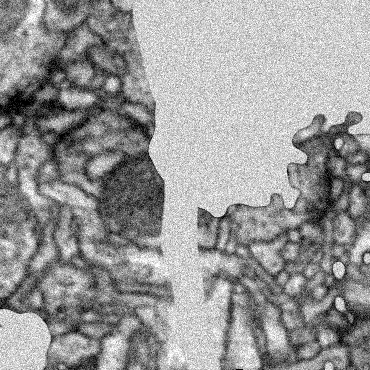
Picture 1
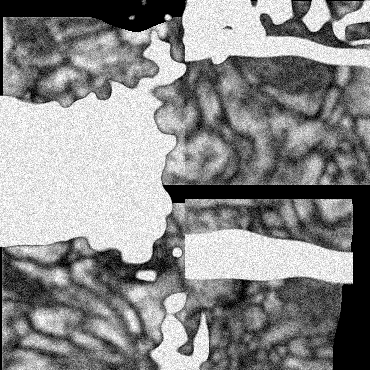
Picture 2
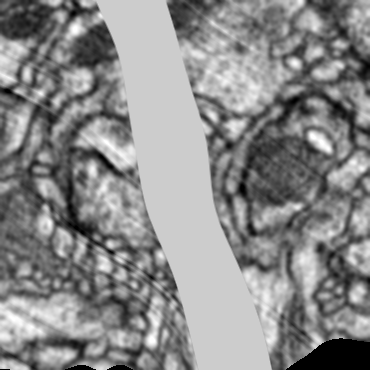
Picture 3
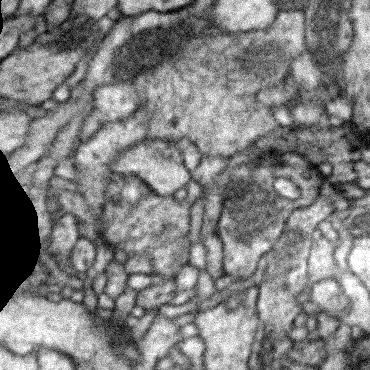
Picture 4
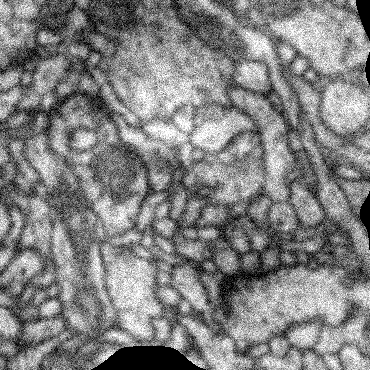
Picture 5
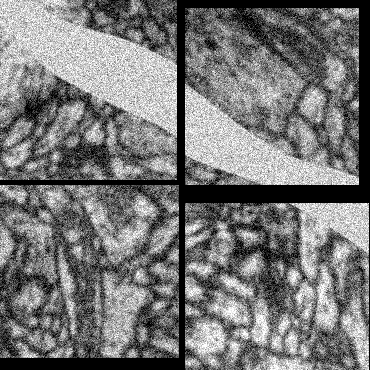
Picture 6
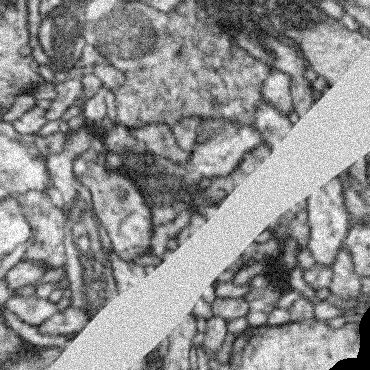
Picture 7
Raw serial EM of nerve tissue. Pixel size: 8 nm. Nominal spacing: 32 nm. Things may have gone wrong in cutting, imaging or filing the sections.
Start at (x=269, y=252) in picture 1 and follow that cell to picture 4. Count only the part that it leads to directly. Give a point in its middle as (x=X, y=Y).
(x=158, y=294)

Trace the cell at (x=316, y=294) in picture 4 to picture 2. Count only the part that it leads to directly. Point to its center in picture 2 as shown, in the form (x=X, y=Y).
(x=204, y=160)

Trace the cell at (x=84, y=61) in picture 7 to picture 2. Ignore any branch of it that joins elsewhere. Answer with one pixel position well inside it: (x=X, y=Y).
(x=57, y=81)

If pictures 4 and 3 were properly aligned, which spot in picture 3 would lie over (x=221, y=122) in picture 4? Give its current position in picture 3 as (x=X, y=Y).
(x=245, y=84)

